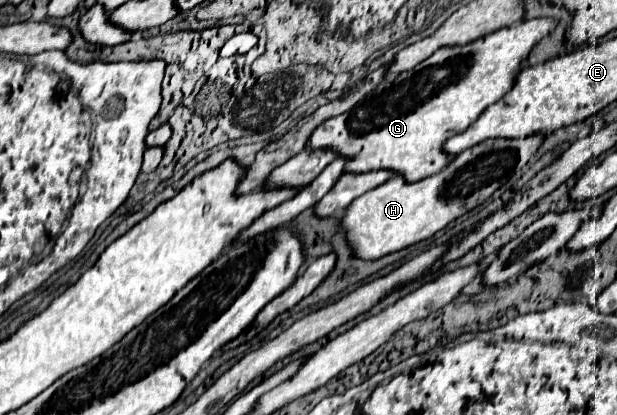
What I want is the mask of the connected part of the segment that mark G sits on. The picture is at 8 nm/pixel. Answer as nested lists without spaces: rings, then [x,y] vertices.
[[[531,18],[465,46],[445,46],[437,50],[413,70],[387,76],[349,112],[325,120],[325,124],[313,132],[309,148],[331,148],[341,156],[349,156],[351,162],[345,172],[385,168],[401,172],[407,182],[413,182],[445,170],[453,156],[445,156],[441,144],[445,144],[449,136],[469,128],[485,108],[513,88],[523,62],[531,50],[553,32],[555,24],[555,18]]]

